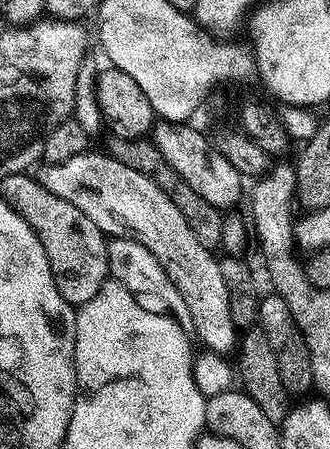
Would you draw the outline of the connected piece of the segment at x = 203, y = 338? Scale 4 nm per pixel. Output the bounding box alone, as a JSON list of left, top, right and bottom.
[35,152,239,355]

